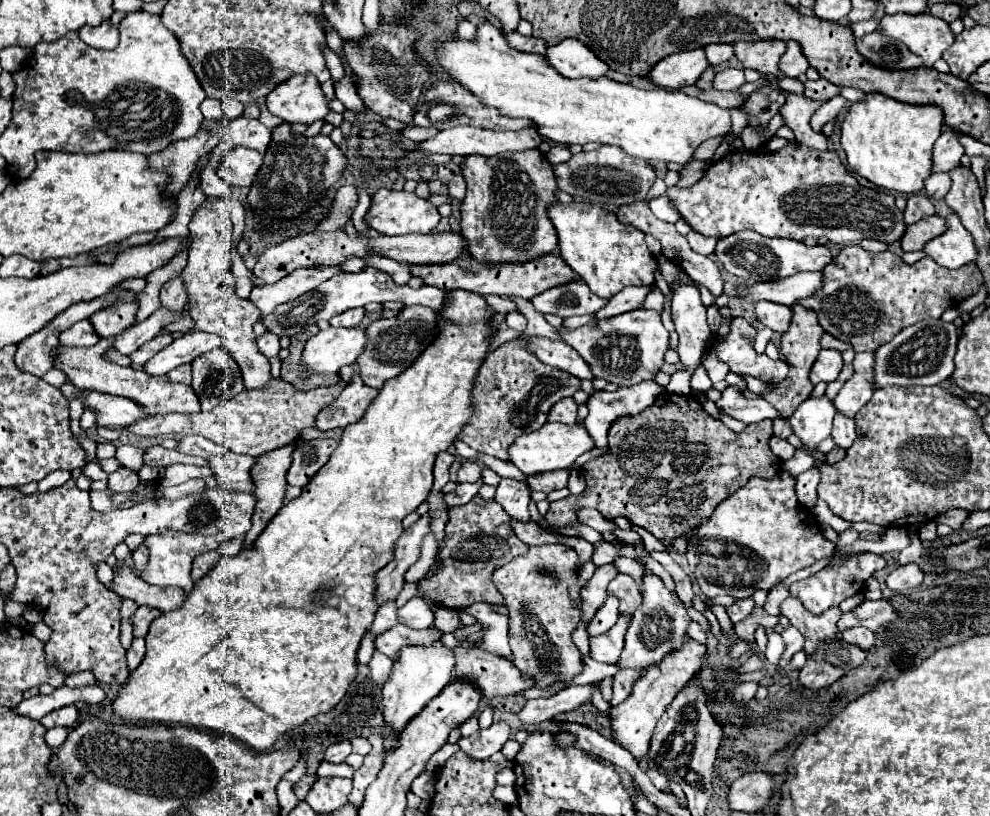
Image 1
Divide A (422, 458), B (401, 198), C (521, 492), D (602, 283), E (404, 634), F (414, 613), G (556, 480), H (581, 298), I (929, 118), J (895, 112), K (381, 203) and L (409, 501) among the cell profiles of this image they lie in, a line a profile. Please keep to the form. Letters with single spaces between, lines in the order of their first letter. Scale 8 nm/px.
A L
B K
C
D
E
F
G
H
I J

